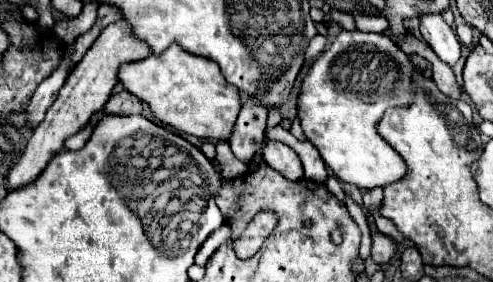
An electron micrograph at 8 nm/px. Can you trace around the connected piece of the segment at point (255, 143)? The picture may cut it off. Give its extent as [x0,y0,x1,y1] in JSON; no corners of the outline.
[228,100,268,164]

